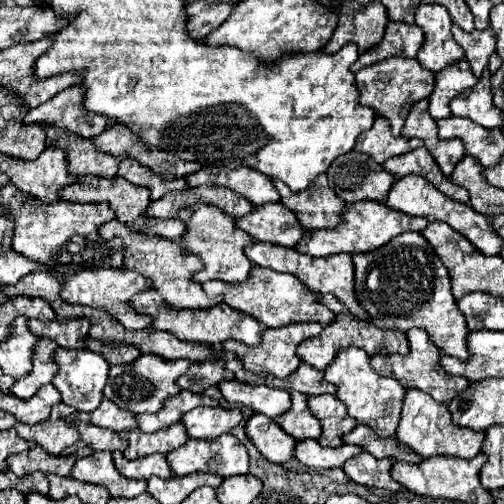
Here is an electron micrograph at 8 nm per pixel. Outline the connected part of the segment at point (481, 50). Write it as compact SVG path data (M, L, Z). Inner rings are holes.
M452 26L452 36L464 48L464 58L468 60L470 70L474 72L476 78L480 78L482 70L488 64L490 54L496 50L496 36L494 36L494 32L490 28L464 32L462 28Z

